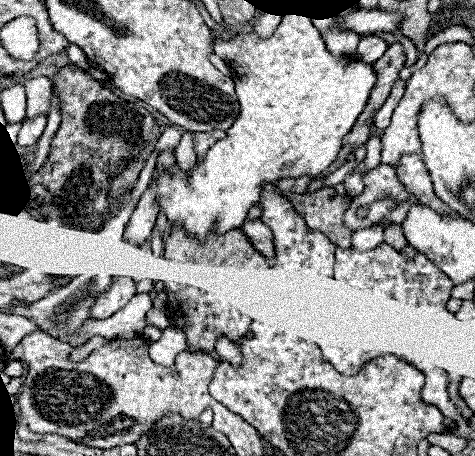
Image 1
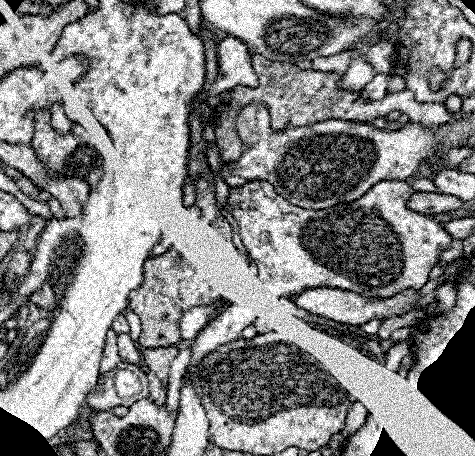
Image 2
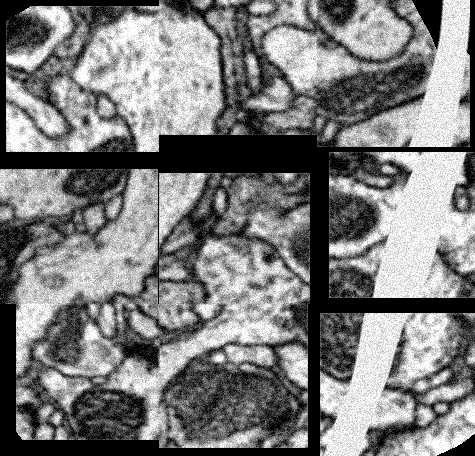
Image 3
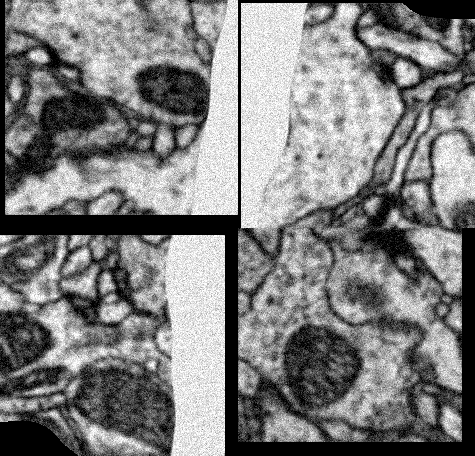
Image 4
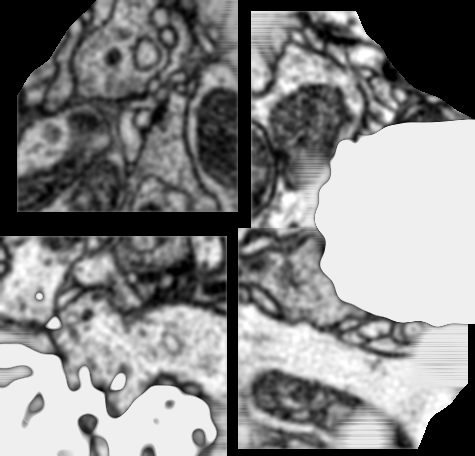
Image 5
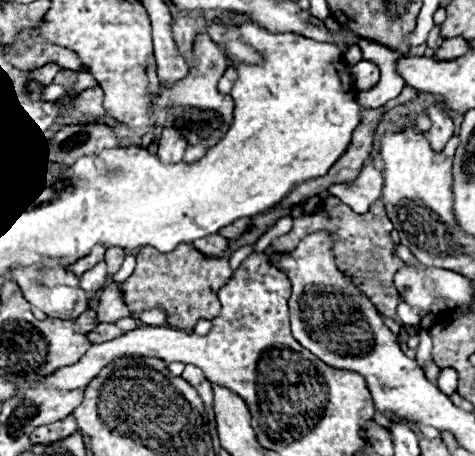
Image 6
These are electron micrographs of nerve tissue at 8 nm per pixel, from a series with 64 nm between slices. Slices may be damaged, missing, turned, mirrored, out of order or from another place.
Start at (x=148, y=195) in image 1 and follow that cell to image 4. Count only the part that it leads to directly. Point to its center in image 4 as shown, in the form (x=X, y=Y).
(x=102, y=209)

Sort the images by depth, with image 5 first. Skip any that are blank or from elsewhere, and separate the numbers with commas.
5, 2, 6, 3, 4, 1

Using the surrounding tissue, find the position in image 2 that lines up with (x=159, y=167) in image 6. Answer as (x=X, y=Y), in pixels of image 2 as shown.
(x=82, y=226)

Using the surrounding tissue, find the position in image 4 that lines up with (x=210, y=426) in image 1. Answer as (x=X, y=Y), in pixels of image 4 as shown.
(x=152, y=378)

